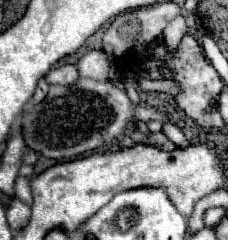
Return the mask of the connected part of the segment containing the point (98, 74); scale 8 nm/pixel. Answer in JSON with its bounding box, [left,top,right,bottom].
[78,51,126,91]

